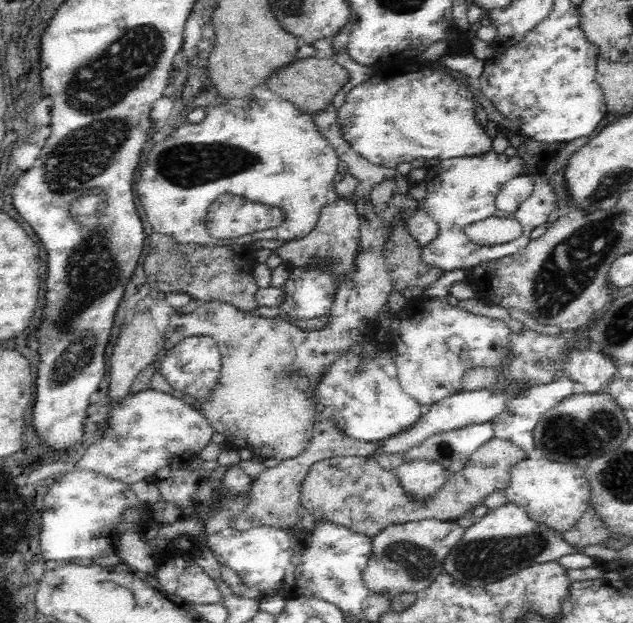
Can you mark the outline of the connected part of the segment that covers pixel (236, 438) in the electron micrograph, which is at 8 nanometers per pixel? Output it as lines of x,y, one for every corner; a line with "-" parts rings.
334,106
326,107
324,111
313,113
315,124
328,142
336,148
336,153
340,160
345,161
348,167
348,173
356,177
358,181
353,192
352,199
356,201
356,212
361,218
368,219
362,221
362,235
360,235
360,251
356,259
356,271
348,275
336,289
335,298
331,305
328,324
321,330
303,331
300,327
292,325
289,319
282,317
271,318
256,316
250,310
241,310
238,306
218,300
202,301
201,304
190,313
176,311
169,319
169,325
166,329
166,346
163,353
157,356
154,363
156,373
152,377
152,389
162,390
164,393
174,394
176,397
184,397
186,401
190,399
190,394
176,390
170,386
166,378
157,370
164,359
164,353
172,350
181,339
190,337
211,337
220,349
219,359
221,366
215,384
209,391
209,398
194,398
192,406
198,408
208,420
210,426
218,433
224,436
224,441
228,447
236,449
249,449
254,454
260,454
265,458
275,458
278,460
298,457
308,445
314,435
314,427
319,420
318,398
316,398
316,389
324,377
324,373
346,353
350,352
356,343
366,340
372,327
377,325
377,317
382,311
382,306
386,305
387,297
393,290
389,270
383,260
383,245
385,237
389,232
387,223
384,222
386,216
378,217
374,214
374,207
370,200
370,193
374,185
382,181
393,181
398,178
396,168
382,167
374,165
371,161
363,158
352,146
342,138
337,121
337,110

